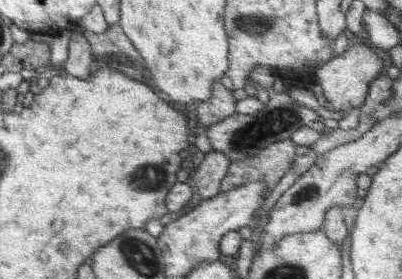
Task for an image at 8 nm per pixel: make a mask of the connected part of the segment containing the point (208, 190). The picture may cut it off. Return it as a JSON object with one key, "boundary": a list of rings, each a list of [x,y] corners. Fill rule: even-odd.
{"boundary":[[[212,150],[205,154],[200,166],[190,172],[194,190],[201,195],[201,199],[210,199],[218,195],[230,162],[224,152]]]}

